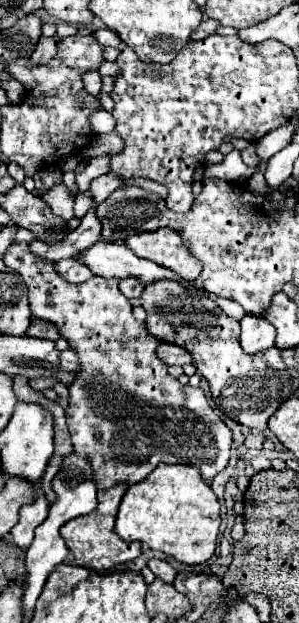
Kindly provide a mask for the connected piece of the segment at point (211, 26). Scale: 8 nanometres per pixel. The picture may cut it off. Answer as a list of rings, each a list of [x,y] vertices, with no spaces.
[[[204,18],[204,20],[200,22],[200,26],[194,30],[194,34],[190,36],[190,40],[200,40],[200,38],[204,38],[204,36],[210,36],[210,34],[214,34],[214,30],[216,30],[218,26],[220,26],[218,22],[214,22],[214,20],[210,20],[210,18]]]

